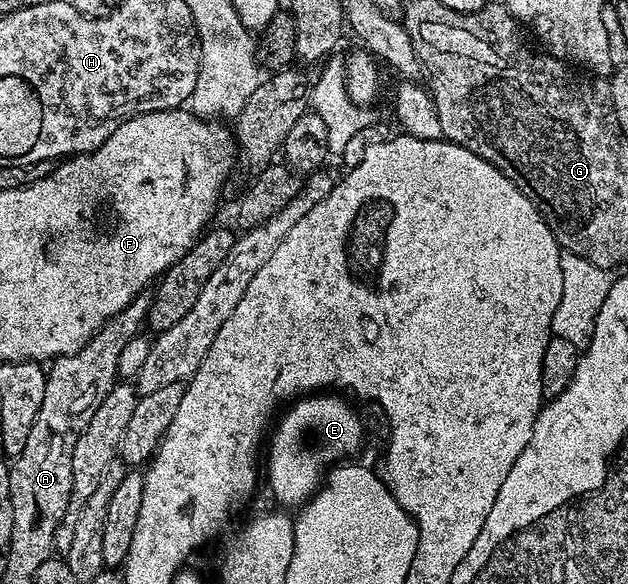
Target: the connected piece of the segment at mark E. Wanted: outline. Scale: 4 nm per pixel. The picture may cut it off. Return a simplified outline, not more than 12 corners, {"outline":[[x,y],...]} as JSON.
{"outline":[[294,400],[270,432],[267,479],[295,509],[363,443],[345,400]]}

